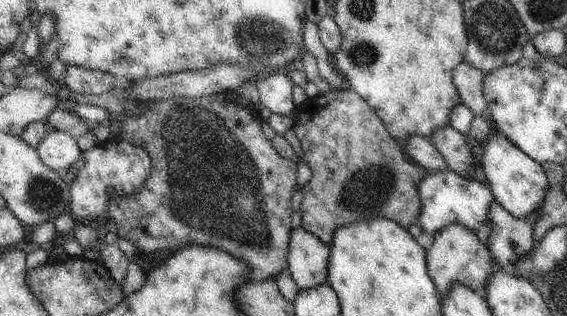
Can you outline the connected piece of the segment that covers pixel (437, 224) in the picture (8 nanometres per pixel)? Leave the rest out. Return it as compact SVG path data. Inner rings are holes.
M450 170L438 171L432 176L427 175L419 184L419 195L422 201L422 212L418 224L423 228L423 233L433 235L450 223L462 223L477 232L481 223L488 220L489 206L494 200L490 187L485 183Z

